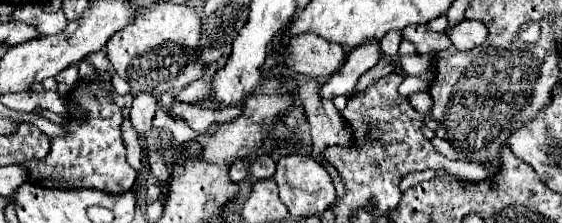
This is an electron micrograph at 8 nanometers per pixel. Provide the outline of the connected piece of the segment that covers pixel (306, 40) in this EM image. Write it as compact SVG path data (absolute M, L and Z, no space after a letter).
M298 34L292 36L282 52L284 66L292 72L320 78L320 76L332 76L342 60L344 50L336 42L328 42L316 34Z

